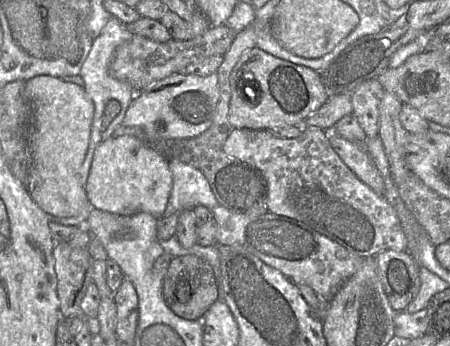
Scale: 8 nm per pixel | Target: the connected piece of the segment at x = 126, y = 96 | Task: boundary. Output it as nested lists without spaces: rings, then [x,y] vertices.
[[[112,16],[102,29],[99,36],[93,40],[91,50],[80,71],[80,77],[82,77],[84,81],[84,90],[94,105],[94,116],[91,131],[101,131],[101,122],[107,102],[110,100],[116,100],[120,104],[119,114],[101,133],[102,141],[113,137],[115,129],[122,124],[126,111],[137,93],[137,91],[135,91],[128,83],[114,78],[109,73],[109,65],[114,57],[115,50],[120,45],[130,41],[132,36],[133,34],[127,29],[127,26]]]

